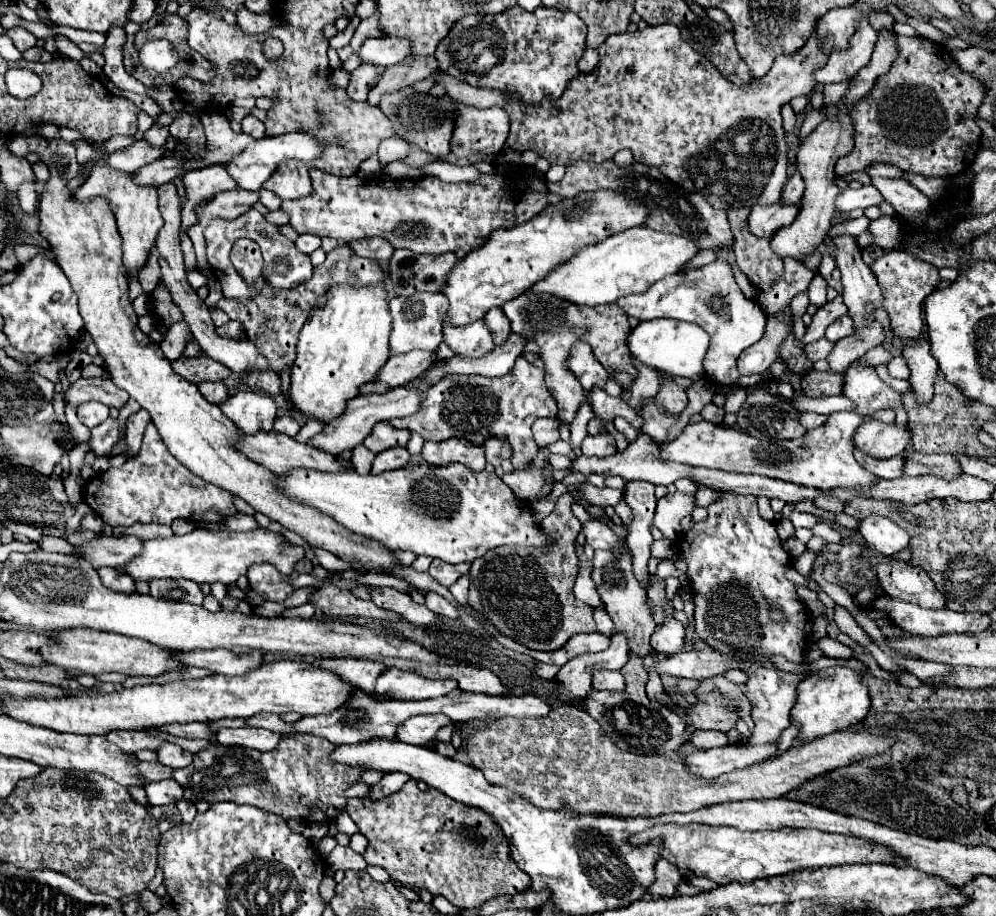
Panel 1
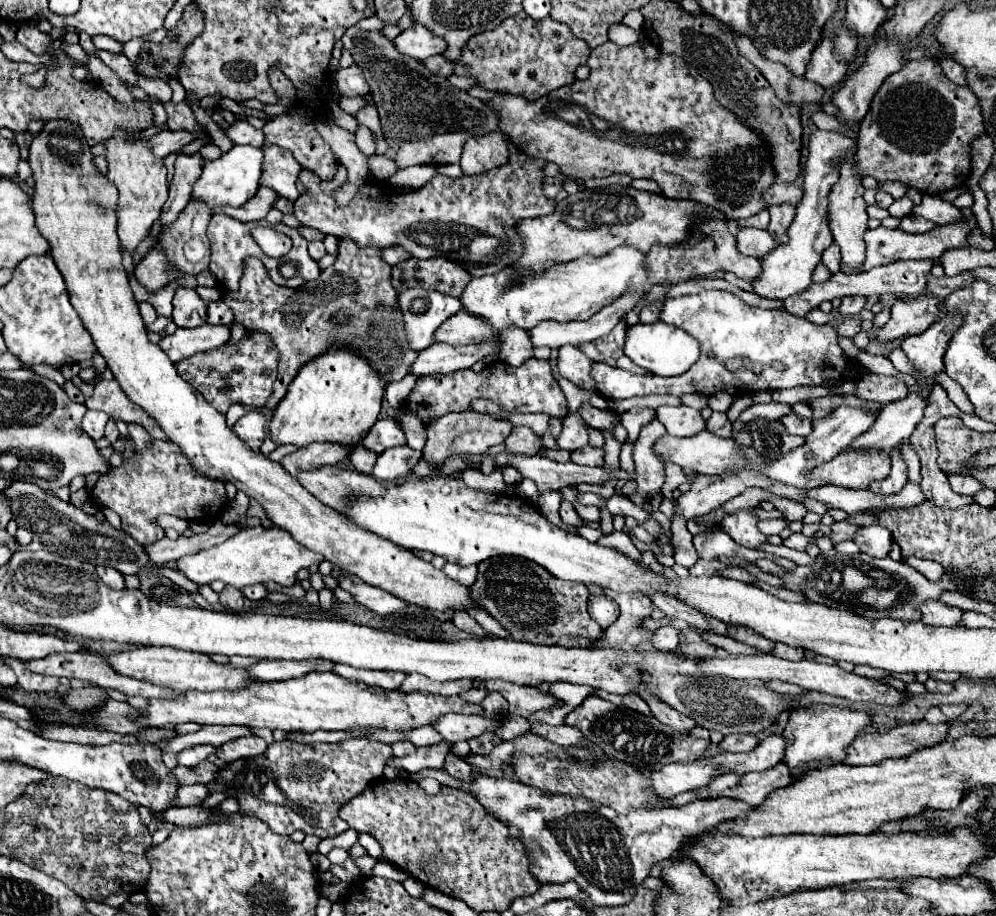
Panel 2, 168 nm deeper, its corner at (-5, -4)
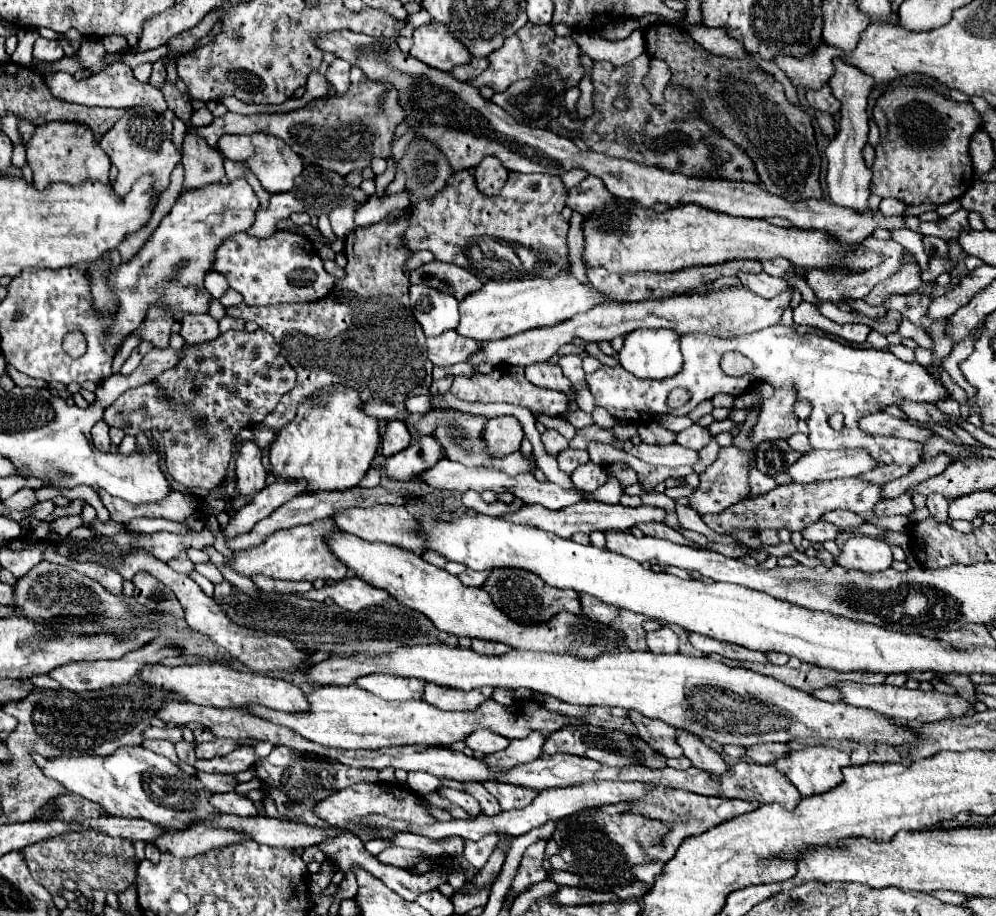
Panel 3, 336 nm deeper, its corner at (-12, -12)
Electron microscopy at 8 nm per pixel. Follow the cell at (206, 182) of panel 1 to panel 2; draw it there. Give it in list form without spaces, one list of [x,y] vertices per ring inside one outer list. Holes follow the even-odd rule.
[[[191,201],[183,213],[177,217],[177,221],[169,223],[163,227],[163,235],[161,235],[161,241],[159,241],[159,247],[151,249],[143,259],[141,263],[137,265],[135,269],[135,277],[137,281],[151,293],[163,289],[169,281],[171,281],[171,275],[169,275],[169,269],[177,269],[181,273],[189,273],[189,275],[197,275],[201,273],[203,269],[209,267],[209,239],[205,235],[207,231],[207,225],[209,225],[209,219],[211,219],[213,211],[205,205],[205,203],[197,203],[197,201]],[[191,241],[197,241],[201,243],[201,249],[197,253],[189,253],[191,251]]]

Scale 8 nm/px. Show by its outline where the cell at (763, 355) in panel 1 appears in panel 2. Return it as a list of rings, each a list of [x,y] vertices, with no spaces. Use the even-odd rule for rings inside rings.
[[[923,259],[923,261],[895,261],[889,265],[881,265],[871,271],[861,271],[861,273],[853,273],[853,275],[845,275],[839,271],[825,283],[819,283],[819,285],[813,283],[807,291],[803,291],[803,295],[793,295],[791,299],[785,299],[785,309],[791,311],[793,315],[805,317],[807,311],[811,311],[813,307],[819,307],[823,301],[833,301],[835,297],[841,299],[845,295],[865,295],[865,297],[883,295],[883,293],[903,293],[907,297],[921,295],[927,287],[927,277],[929,277],[933,265],[935,265],[935,261]]]

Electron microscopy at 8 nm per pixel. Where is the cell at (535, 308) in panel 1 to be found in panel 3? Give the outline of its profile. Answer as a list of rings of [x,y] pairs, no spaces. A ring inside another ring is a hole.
[[[568,447],[568,449],[564,449],[564,451],[560,451],[558,453],[558,465],[560,465],[560,469],[564,471],[564,473],[572,473],[578,465],[582,465],[582,463],[588,463],[588,451],[574,451],[572,447]]]

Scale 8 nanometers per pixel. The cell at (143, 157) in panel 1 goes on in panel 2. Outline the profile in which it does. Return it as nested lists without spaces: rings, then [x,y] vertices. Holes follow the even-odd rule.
[[[165,129],[151,139],[151,151],[155,157],[167,157],[169,153],[181,151],[187,143],[191,143],[197,137],[199,137],[199,133],[191,133],[185,129],[181,129],[181,131]]]

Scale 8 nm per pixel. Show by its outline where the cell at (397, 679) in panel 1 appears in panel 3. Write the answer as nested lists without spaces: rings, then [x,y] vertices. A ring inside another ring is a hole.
[[[434,683],[424,685],[422,699],[438,709],[446,711],[470,711],[476,709],[492,695],[492,689],[472,689],[472,691],[454,691],[448,687],[436,687]]]

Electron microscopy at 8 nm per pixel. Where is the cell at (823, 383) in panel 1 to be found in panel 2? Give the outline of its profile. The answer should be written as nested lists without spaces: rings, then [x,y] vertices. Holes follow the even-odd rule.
[[[865,375],[857,381],[857,397],[867,399],[867,401],[879,401],[879,403],[891,403],[905,399],[909,389],[897,381],[895,377],[887,375]]]

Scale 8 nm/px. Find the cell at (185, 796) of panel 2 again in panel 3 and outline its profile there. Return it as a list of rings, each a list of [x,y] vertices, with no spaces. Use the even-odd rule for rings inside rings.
[[[216,793],[210,795],[210,805],[218,809],[220,813],[232,813],[232,815],[256,815],[258,809],[254,803],[238,793]]]

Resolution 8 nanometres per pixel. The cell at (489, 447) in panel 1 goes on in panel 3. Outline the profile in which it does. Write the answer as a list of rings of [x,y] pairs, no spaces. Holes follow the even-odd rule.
[[[548,429],[546,433],[542,433],[542,443],[544,443],[544,449],[548,455],[558,455],[562,449],[568,447],[568,441],[554,429]]]

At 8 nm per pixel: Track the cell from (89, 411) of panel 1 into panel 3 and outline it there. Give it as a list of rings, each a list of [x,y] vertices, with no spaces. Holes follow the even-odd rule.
[[[98,421],[92,427],[92,441],[100,451],[108,451],[110,449],[110,437],[108,437],[108,425],[104,421]]]

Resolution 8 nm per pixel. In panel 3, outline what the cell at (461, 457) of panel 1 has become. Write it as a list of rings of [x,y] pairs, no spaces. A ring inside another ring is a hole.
[[[492,417],[486,421],[482,443],[486,443],[486,453],[500,459],[500,455],[510,455],[520,449],[524,431],[516,417]]]

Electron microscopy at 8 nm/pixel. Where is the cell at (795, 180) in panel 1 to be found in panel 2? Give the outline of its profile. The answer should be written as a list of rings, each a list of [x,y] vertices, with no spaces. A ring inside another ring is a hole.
[[[781,205],[781,207],[771,207],[769,213],[771,213],[771,221],[769,221],[769,227],[767,231],[771,231],[775,237],[777,237],[777,243],[783,245],[787,243],[787,229],[793,221],[793,213],[795,207],[793,205]]]

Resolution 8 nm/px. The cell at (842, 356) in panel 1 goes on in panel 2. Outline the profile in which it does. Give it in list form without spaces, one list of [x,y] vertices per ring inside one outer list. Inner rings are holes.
[[[925,293],[915,299],[897,301],[895,307],[891,307],[889,323],[877,331],[877,339],[893,341],[909,335],[919,335],[939,319],[939,311],[941,301]]]

